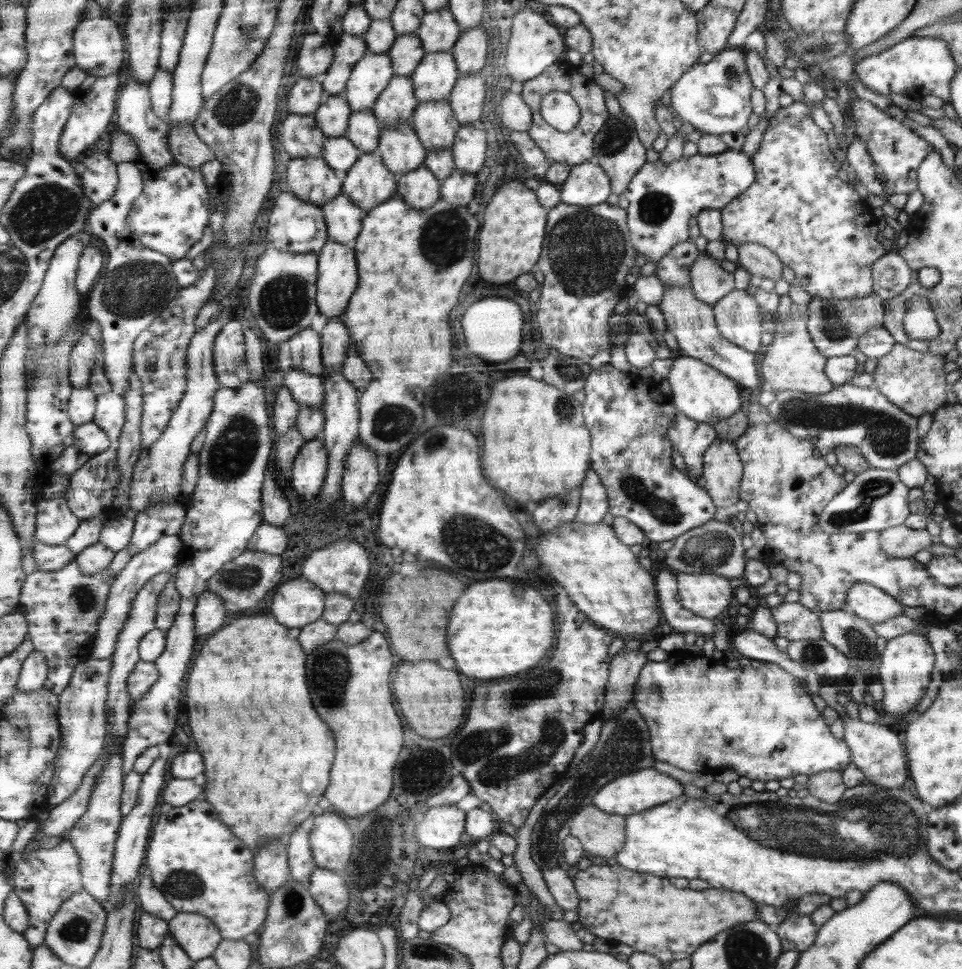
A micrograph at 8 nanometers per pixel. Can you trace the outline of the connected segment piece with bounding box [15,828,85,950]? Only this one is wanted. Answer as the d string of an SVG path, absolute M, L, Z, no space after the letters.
M73 828L69 830L69 832L65 832L65 834L62 834L63 836L63 842L59 844L56 848L48 848L47 850L40 850L40 851L35 851L32 854L27 854L22 858L21 860L18 861L19 865L17 866L16 872L15 872L15 883L16 883L16 888L15 888L15 893L20 895L20 898L26 903L26 906L28 907L29 913L30 913L30 918L31 918L31 925L29 929L26 929L23 934L28 938L28 941L32 943L32 948L34 950L36 948L40 948L44 943L47 942L47 934L49 929L51 928L51 922L55 920L55 916L59 912L60 909L63 908L64 904L72 898L78 892L79 890L85 889L84 886L84 881L83 881L83 858L80 856L79 850L73 845L73 840L71 839L71 832L73 831Z

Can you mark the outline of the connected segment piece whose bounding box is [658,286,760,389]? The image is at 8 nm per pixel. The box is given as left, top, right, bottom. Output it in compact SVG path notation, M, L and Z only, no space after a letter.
M691 287L666 288L658 307L667 324L667 330L672 331L676 337L680 348L679 353L700 359L702 362L716 367L716 370L723 372L736 382L740 382L746 388L755 389L760 386L754 352L744 350L744 347L723 337L715 322L714 306L698 300Z

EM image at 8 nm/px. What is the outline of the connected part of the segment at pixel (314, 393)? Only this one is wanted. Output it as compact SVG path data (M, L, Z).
M291 367L285 374L283 386L291 392L291 397L300 407L324 408L326 388L321 376Z

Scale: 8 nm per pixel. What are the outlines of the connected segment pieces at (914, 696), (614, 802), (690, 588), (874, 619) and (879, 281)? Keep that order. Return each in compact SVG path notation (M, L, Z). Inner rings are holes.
M907 632L888 640L885 648L875 677L884 685L884 699L882 700L884 710L887 715L897 720L900 717L910 720L912 712L917 708L920 699L924 697L928 686L931 685L931 675L935 664L934 650L926 636L915 632Z
M645 768L632 774L618 777L608 782L598 789L598 793L592 798L592 805L610 814L627 815L636 814L654 809L654 806L664 805L675 801L676 798L684 796L684 788L680 782L674 778L666 776L666 773L660 773L655 768Z
M679 574L677 587L682 606L704 618L716 618L732 600L728 577L717 574Z
M857 582L851 586L844 610L847 606L852 608L854 615L859 615L870 624L886 622L904 612L904 606L896 597L867 582Z
M889 252L874 264L873 290L883 299L891 299L906 290L911 281L911 270L906 260L896 252Z

